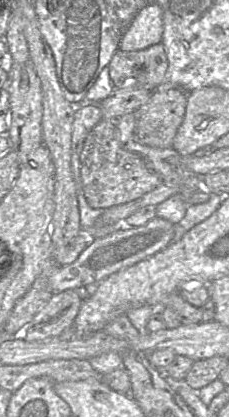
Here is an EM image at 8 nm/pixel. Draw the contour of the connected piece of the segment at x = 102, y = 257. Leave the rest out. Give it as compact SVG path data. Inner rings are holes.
M155 217L138 227L122 227L107 235L91 239L89 245L71 264L57 267L50 277L54 293L79 287L94 287L117 271L134 265L166 248L173 242L176 227L171 222Z

